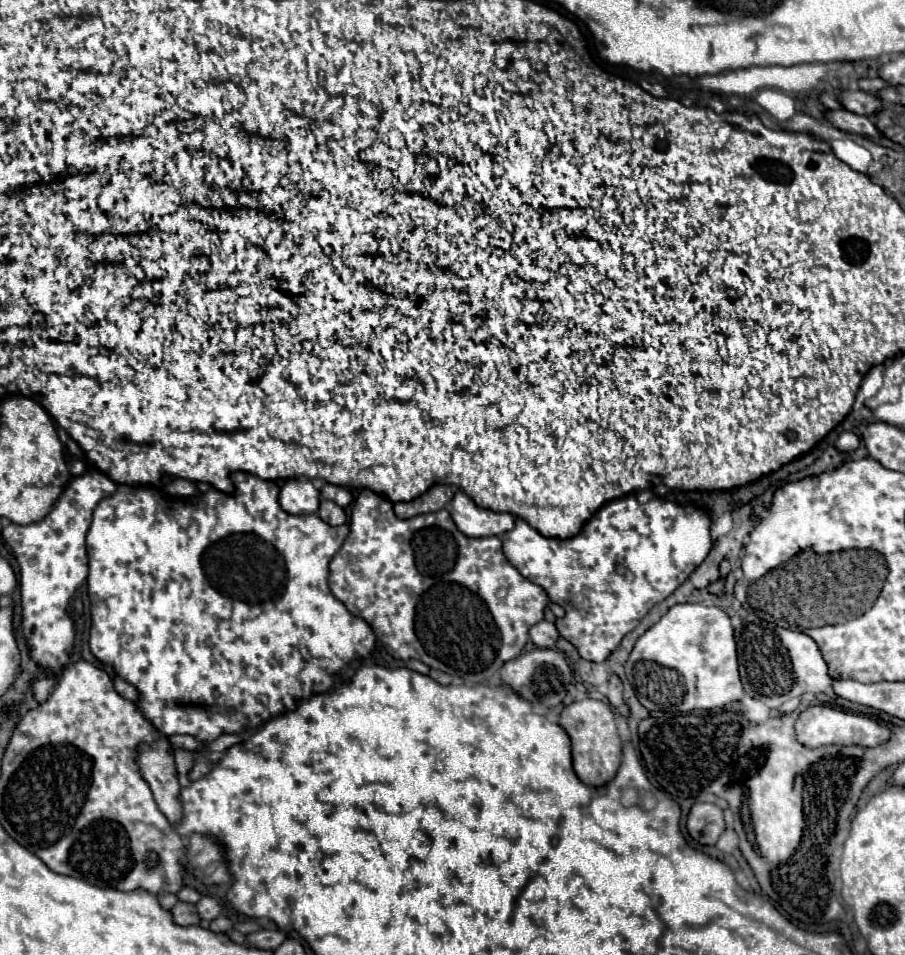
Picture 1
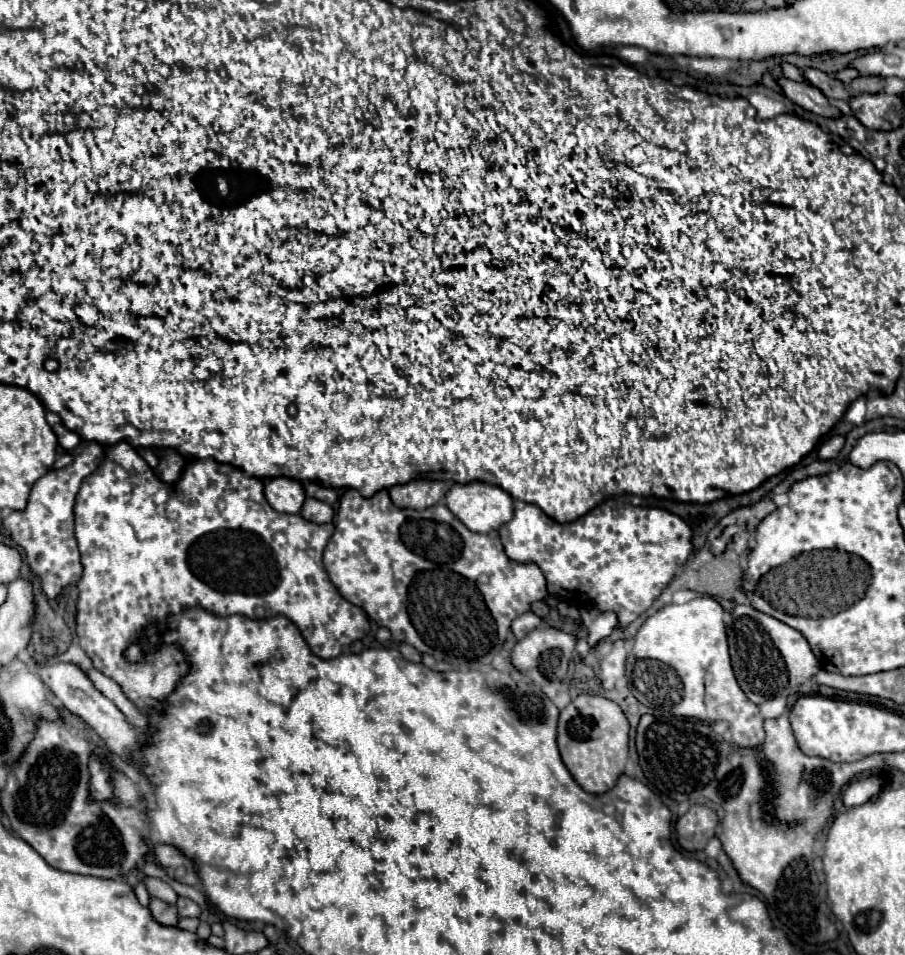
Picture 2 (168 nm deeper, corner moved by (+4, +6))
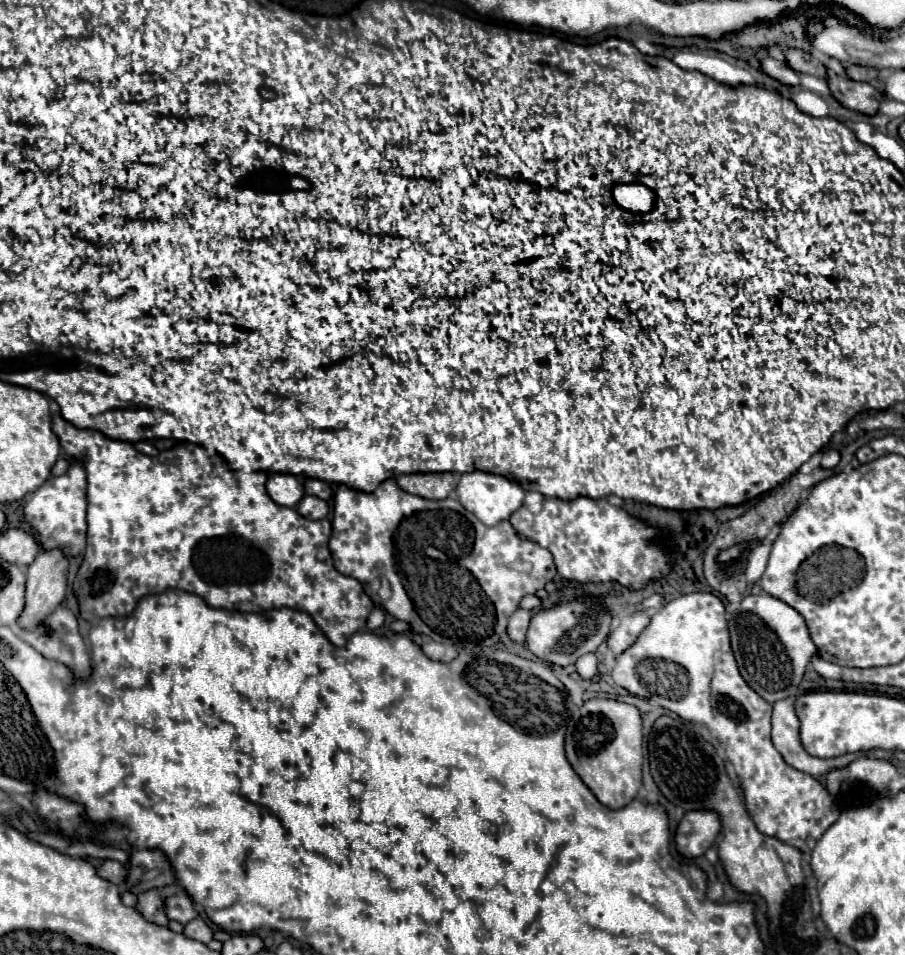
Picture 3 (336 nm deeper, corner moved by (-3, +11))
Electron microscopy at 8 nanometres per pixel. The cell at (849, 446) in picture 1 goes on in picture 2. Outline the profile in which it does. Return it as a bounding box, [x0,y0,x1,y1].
[819,434,845,460]

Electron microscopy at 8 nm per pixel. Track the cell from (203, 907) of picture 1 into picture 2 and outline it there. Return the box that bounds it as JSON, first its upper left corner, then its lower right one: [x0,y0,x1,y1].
[177,898,201,916]

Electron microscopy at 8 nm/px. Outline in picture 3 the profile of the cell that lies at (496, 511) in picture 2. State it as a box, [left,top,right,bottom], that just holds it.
[454,471,526,525]

